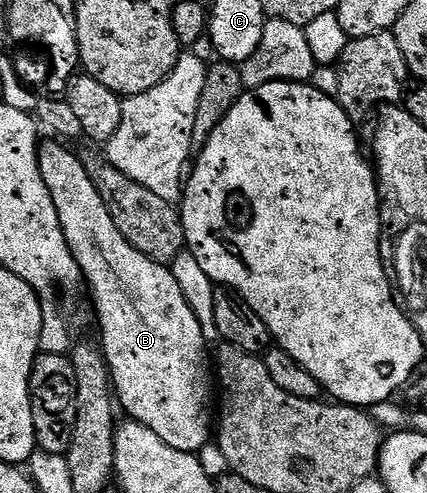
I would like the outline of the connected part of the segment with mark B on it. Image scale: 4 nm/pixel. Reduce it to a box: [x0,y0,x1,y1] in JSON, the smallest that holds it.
[39,141,214,454]

